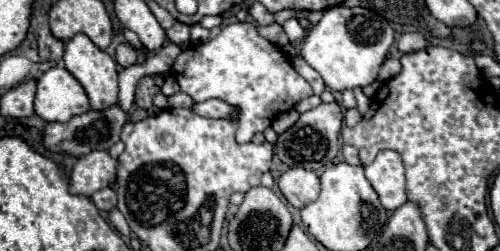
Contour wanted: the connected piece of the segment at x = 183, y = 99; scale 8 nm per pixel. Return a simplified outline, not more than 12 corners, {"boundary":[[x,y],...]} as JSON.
{"boundary":[[184,92],[170,96],[172,108],[190,108],[194,100]]}

